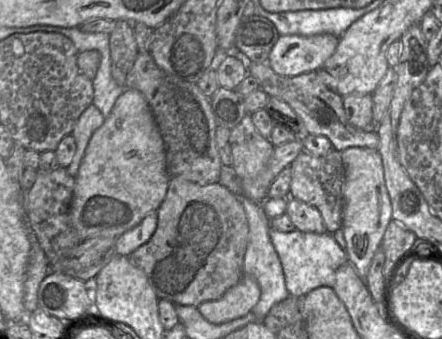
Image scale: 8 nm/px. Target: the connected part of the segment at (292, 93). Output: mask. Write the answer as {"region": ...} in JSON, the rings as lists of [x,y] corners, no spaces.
{"region":[[[248,63],[248,74],[256,78],[259,87],[269,96],[287,103],[303,121],[304,134],[324,136],[329,139],[334,150],[342,152],[350,147],[368,148],[379,151],[379,137],[376,129],[361,130],[347,120],[343,107],[343,97],[328,88],[316,71],[295,77],[276,74],[268,63]]]}

